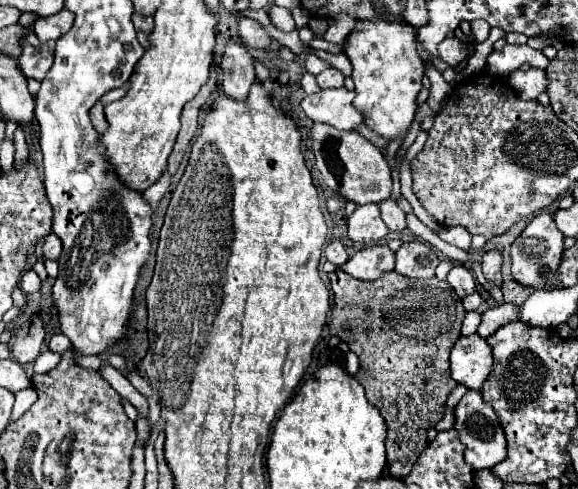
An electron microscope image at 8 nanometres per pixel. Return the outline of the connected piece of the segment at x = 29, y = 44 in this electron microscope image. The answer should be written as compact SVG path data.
M32 30L26 32L26 36L20 40L22 44L22 56L18 58L18 66L24 72L24 76L34 80L44 80L46 72L50 70L54 62L54 54L42 54L42 42L36 38Z

